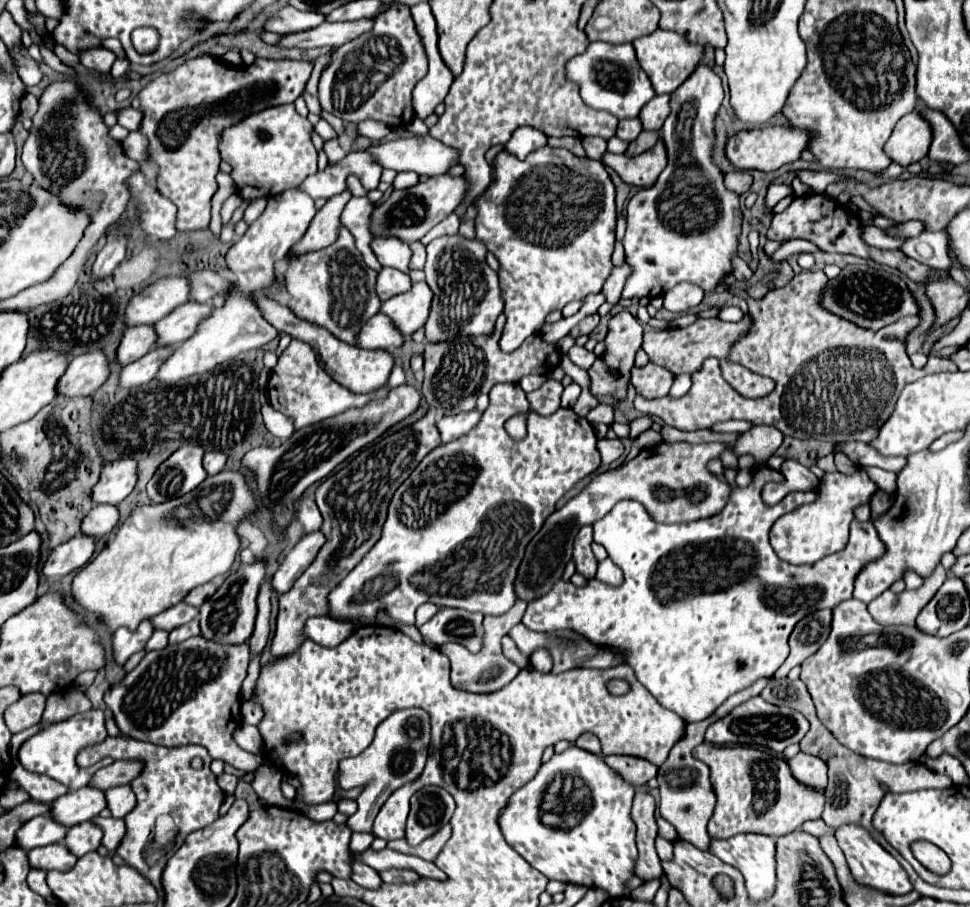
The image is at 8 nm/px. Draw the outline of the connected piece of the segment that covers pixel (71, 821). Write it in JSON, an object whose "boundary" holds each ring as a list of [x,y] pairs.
{"boundary":[[[86,786],[56,798],[50,806],[50,818],[54,818],[66,828],[72,828],[74,824],[80,824],[98,816],[102,808],[106,808],[104,792]]]}

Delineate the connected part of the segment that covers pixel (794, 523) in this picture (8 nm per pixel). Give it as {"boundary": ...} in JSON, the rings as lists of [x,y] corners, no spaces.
{"boundary":[[[858,468],[854,474],[846,476],[840,472],[824,474],[818,484],[818,498],[810,504],[804,504],[782,518],[778,518],[770,530],[770,544],[778,558],[790,564],[810,564],[826,554],[842,550],[848,542],[848,526],[854,520],[854,508],[860,504],[870,504],[872,496],[880,488],[870,480],[866,468]]]}

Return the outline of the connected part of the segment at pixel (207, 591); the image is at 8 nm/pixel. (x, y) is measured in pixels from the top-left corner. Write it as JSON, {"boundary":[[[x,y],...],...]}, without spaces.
{"boundary":[[[202,584],[202,586],[196,586],[194,590],[190,590],[186,596],[184,596],[184,602],[186,604],[190,604],[190,606],[194,606],[194,608],[200,608],[202,606],[202,602],[210,596],[210,594],[214,594],[214,590],[216,590],[216,586],[214,584]]]}

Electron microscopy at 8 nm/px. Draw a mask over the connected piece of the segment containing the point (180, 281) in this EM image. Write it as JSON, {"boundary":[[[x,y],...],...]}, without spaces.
{"boundary":[[[184,276],[162,278],[130,298],[124,310],[124,326],[132,328],[156,324],[186,300],[188,300],[188,280]]]}

